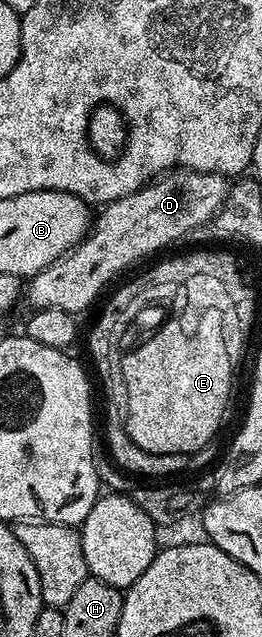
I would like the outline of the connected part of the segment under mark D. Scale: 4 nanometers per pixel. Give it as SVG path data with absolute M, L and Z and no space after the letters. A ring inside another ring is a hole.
M177 169L169 171L156 178L138 191L126 195L122 199L112 201L103 206L100 213L95 214L88 234L70 251L63 253L54 263L42 271L38 271L27 282L26 301L32 304L33 310L58 307L58 311L66 311L73 315L80 315L83 309L88 309L96 301L96 296L119 275L123 269L131 267L135 261L172 245L175 241L186 236L194 229L211 222L224 204L230 188L229 178L223 173L199 173L193 169Z

